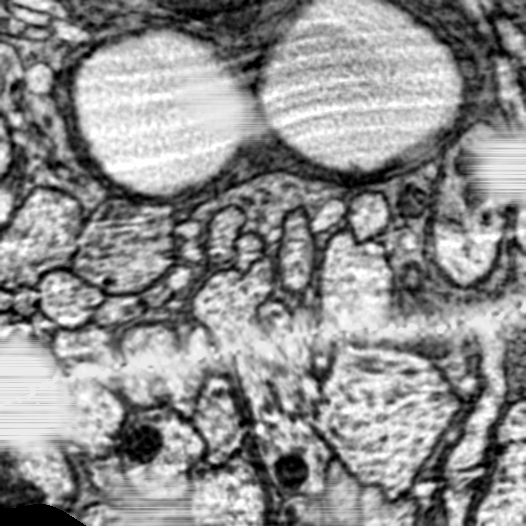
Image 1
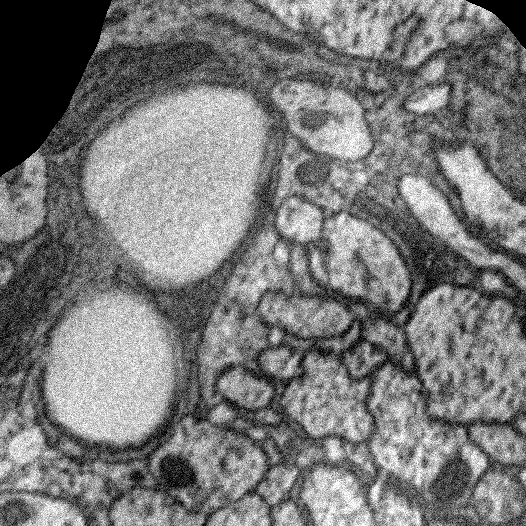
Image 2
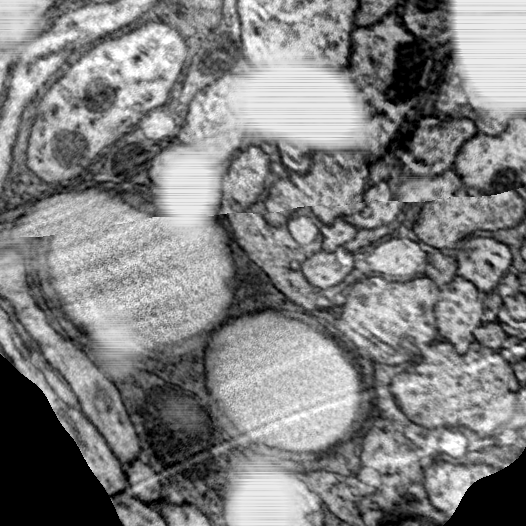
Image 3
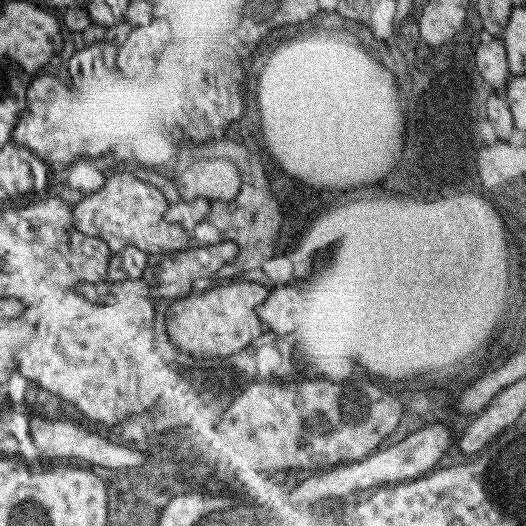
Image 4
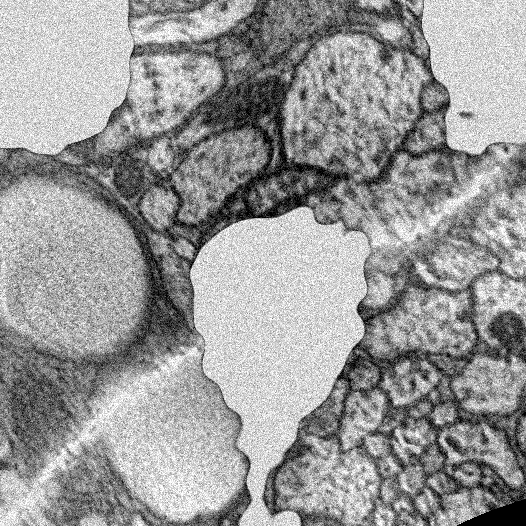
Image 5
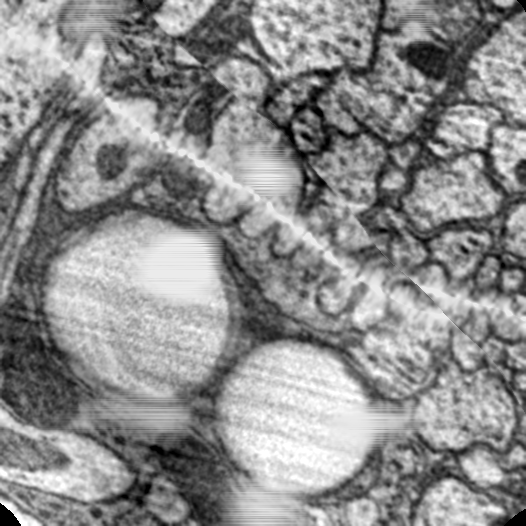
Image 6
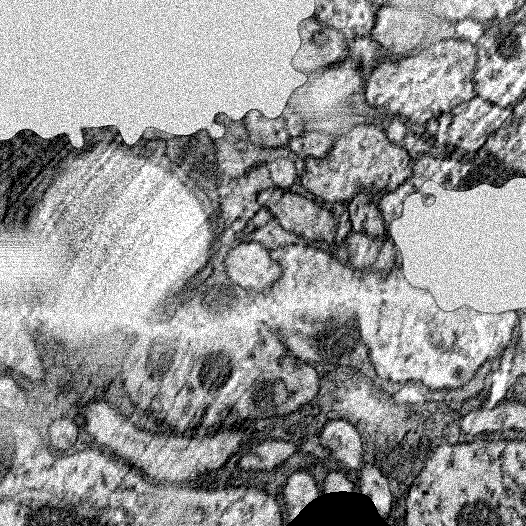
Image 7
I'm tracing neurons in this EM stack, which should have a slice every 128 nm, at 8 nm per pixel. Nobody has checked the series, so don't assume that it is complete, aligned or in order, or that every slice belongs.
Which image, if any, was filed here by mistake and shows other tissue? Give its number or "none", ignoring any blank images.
none

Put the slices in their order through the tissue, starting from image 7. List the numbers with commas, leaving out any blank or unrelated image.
7, 3, 5, 4, 1, 6, 2

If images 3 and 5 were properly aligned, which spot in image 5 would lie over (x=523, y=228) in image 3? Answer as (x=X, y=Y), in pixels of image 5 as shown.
(x=464, y=359)

